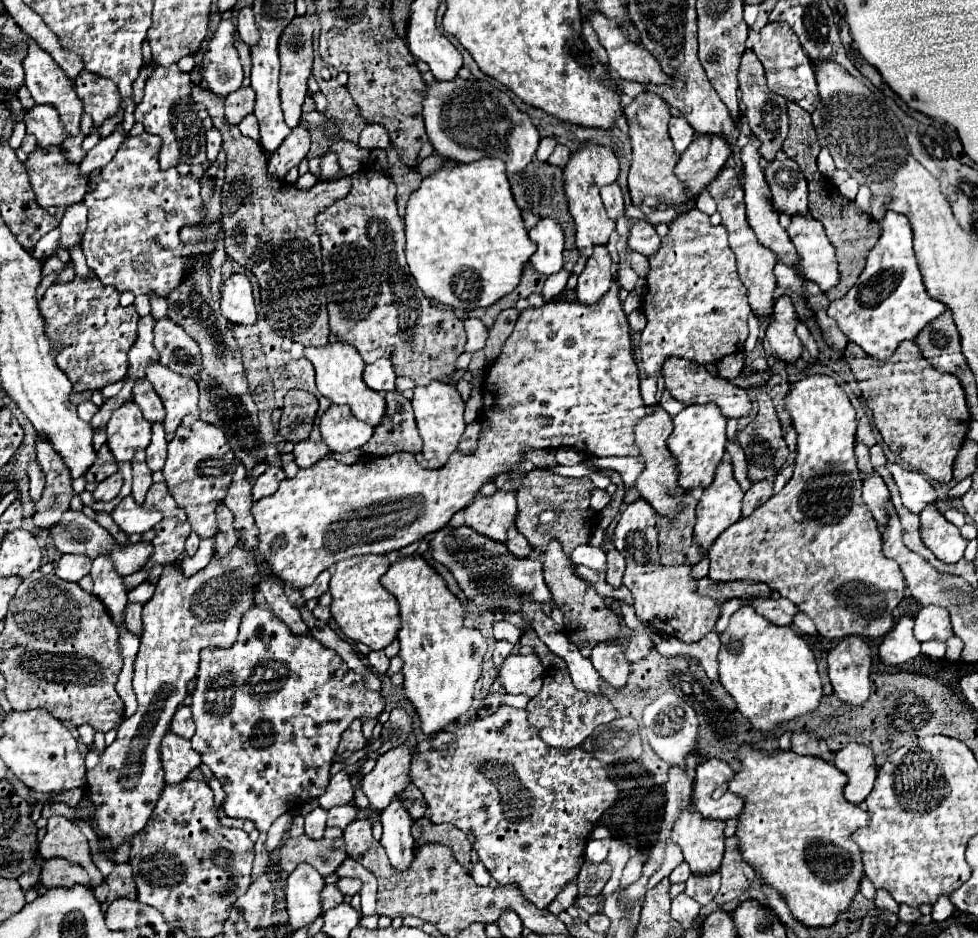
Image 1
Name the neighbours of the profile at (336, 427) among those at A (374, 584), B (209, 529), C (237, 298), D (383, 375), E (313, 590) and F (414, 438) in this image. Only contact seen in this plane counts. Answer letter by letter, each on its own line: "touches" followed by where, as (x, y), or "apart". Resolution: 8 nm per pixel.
A: apart
B: apart
C: apart
D: apart
E: apart
F: touches (370, 439)

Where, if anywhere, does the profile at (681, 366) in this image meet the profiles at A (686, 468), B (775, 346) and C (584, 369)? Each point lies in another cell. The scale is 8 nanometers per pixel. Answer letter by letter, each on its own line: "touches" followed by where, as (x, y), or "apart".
A: touches (710, 403)
B: apart
C: apart

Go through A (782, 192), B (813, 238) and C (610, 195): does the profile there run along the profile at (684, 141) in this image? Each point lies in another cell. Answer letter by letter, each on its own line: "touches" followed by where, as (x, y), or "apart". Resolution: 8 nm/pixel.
A: apart
B: apart
C: apart

